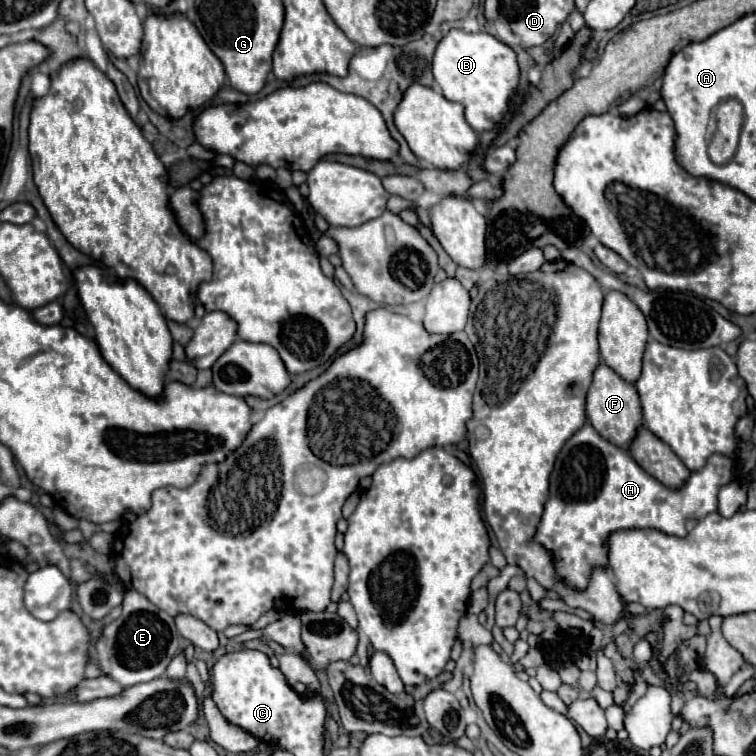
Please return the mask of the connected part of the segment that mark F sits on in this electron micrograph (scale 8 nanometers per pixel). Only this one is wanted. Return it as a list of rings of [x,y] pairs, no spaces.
[[[599,363],[595,373],[593,373],[593,381],[591,381],[591,387],[587,391],[585,409],[587,409],[589,423],[599,431],[599,435],[603,435],[607,441],[611,441],[623,449],[629,447],[637,427],[643,423],[641,403],[639,403],[639,395],[635,391],[635,387],[631,383],[627,383],[625,379],[621,379],[605,363]]]

